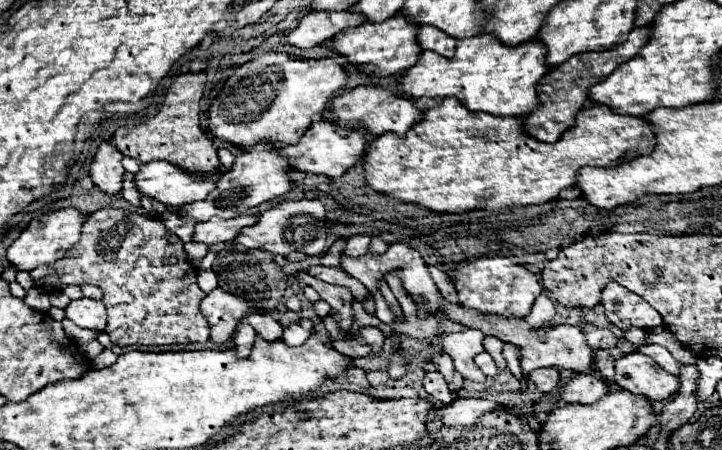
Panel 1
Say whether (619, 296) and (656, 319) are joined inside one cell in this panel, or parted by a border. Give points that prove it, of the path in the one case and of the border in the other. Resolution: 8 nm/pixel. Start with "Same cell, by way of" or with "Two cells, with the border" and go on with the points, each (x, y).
Same cell, by way of (627, 304), (631, 315)

